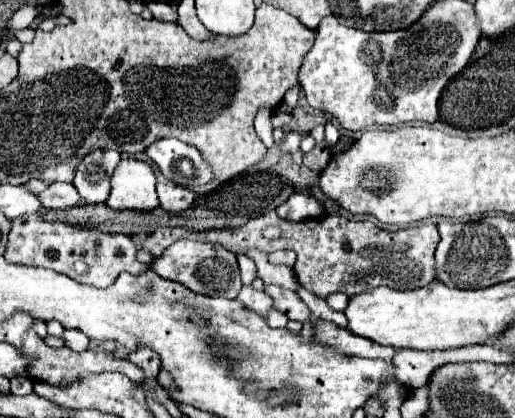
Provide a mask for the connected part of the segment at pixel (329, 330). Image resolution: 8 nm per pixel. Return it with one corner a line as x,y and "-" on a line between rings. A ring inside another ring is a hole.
318,322
316,324
316,332
314,332
314,338
328,344
328,346
334,346
338,348
340,352
344,354
354,354
354,356
364,356
364,358
384,358
384,360
392,360
394,356
394,348
392,346
380,346
380,344
374,344
372,340
366,340
366,338
360,338
360,336
354,336
350,334
346,328
340,328
332,322

